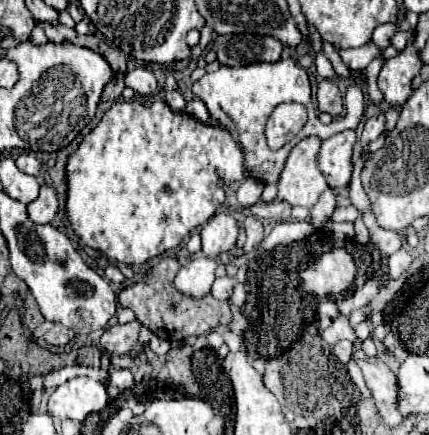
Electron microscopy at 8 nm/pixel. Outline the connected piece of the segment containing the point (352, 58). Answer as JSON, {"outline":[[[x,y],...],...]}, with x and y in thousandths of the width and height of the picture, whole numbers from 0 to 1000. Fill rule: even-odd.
{"outline":[[[869,97],[841,106],[841,110],[823,110],[823,115],[818,115],[818,110],[814,110],[814,115],[786,110],[786,120],[790,120],[795,138],[800,138],[818,161],[851,161],[855,147],[860,147],[874,129],[888,129],[888,133],[902,133],[902,138],[907,138],[907,133],[916,133],[916,129],[930,124],[930,115],[916,110],[916,106],[907,106],[907,110],[897,110],[897,115],[883,115]]]}

